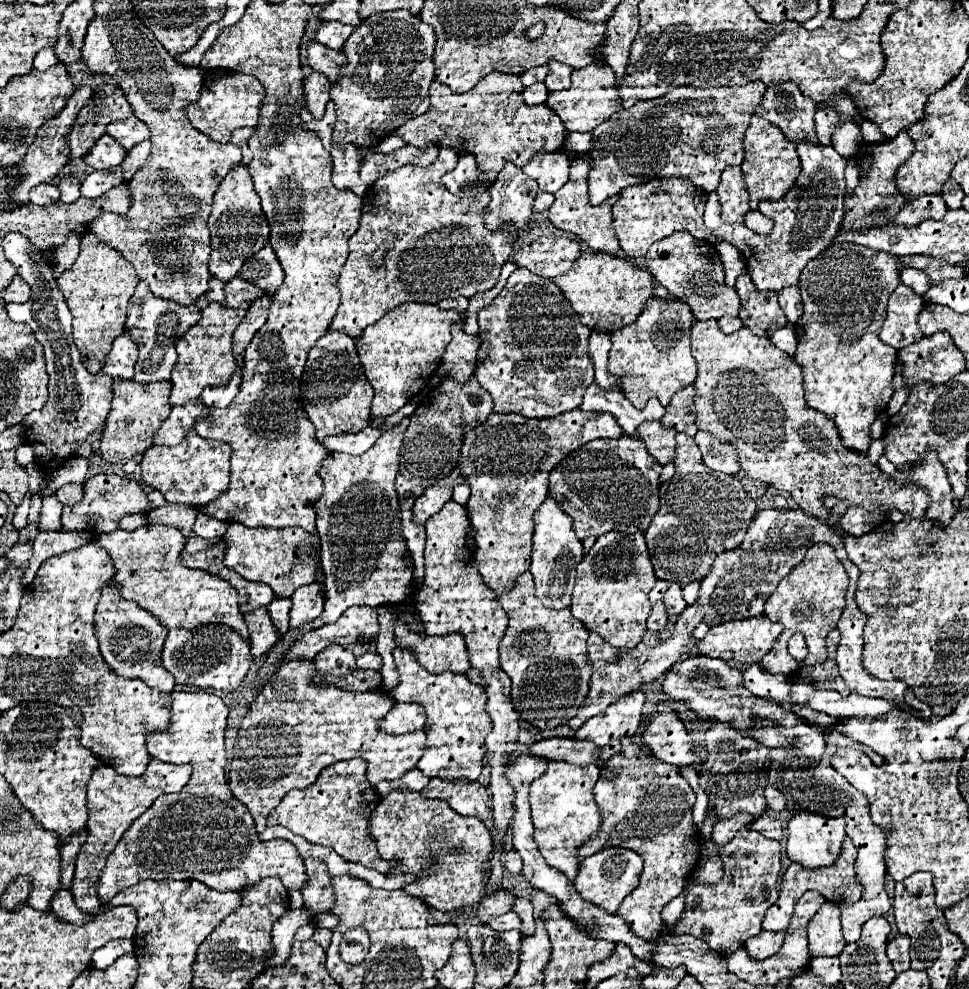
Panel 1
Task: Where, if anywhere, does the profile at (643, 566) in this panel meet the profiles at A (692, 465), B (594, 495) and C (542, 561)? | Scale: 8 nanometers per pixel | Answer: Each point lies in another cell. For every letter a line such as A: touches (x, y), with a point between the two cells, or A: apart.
A: touches (649, 556)
B: touches (620, 532)
C: touches (574, 581)

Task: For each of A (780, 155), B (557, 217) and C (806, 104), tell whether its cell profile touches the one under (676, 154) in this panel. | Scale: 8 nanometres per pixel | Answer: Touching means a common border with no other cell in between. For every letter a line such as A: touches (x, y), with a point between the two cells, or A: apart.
A: touches (743, 139)
B: touches (588, 185)
C: touches (761, 99)

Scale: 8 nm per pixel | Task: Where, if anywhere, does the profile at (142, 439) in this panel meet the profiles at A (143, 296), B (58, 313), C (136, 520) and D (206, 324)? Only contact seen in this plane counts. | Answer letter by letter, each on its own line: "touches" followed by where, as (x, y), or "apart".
A: touches (150, 381)
B: touches (110, 404)
C: apart
D: touches (169, 394)

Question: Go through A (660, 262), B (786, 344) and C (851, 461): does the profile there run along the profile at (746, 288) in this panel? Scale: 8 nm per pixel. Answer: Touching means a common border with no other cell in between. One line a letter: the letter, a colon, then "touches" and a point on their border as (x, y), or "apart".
A: touches (739, 299)
B: touches (777, 328)
C: touches (755, 333)

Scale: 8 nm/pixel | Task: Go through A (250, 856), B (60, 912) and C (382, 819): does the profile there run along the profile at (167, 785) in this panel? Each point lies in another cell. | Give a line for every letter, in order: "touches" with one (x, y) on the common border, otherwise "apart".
A: touches (143, 813)
B: touches (76, 905)
C: apart

